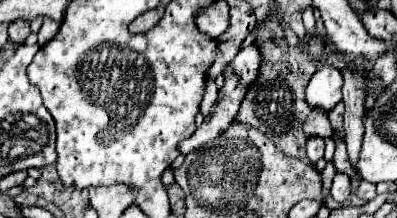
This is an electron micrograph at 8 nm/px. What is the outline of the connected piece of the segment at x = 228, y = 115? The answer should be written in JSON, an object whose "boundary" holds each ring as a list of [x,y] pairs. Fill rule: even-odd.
{"boundary":[[[251,43],[251,45],[247,45],[247,47],[243,47],[243,49],[239,51],[239,55],[237,55],[237,57],[227,65],[227,69],[223,71],[225,85],[223,85],[223,89],[219,89],[219,99],[217,99],[217,103],[215,103],[213,113],[211,113],[209,117],[205,117],[205,121],[197,127],[197,131],[193,133],[193,137],[181,141],[181,153],[185,153],[185,155],[191,153],[193,149],[197,149],[197,147],[201,147],[201,145],[217,139],[225,129],[229,129],[229,127],[233,125],[233,121],[235,121],[235,117],[237,117],[237,113],[239,113],[239,107],[241,107],[247,91],[249,91],[251,85],[257,81],[257,73],[259,73],[259,69],[261,69],[261,63],[263,63],[263,53],[261,53],[261,47],[259,47],[259,45]]]}

